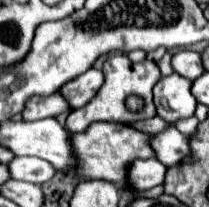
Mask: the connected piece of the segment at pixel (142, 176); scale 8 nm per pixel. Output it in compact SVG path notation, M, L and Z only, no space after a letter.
M138 159L136 163L132 163L132 171L128 173L128 181L138 191L146 191L146 189L152 189L152 187L164 183L166 169L168 167L162 165L158 159Z

